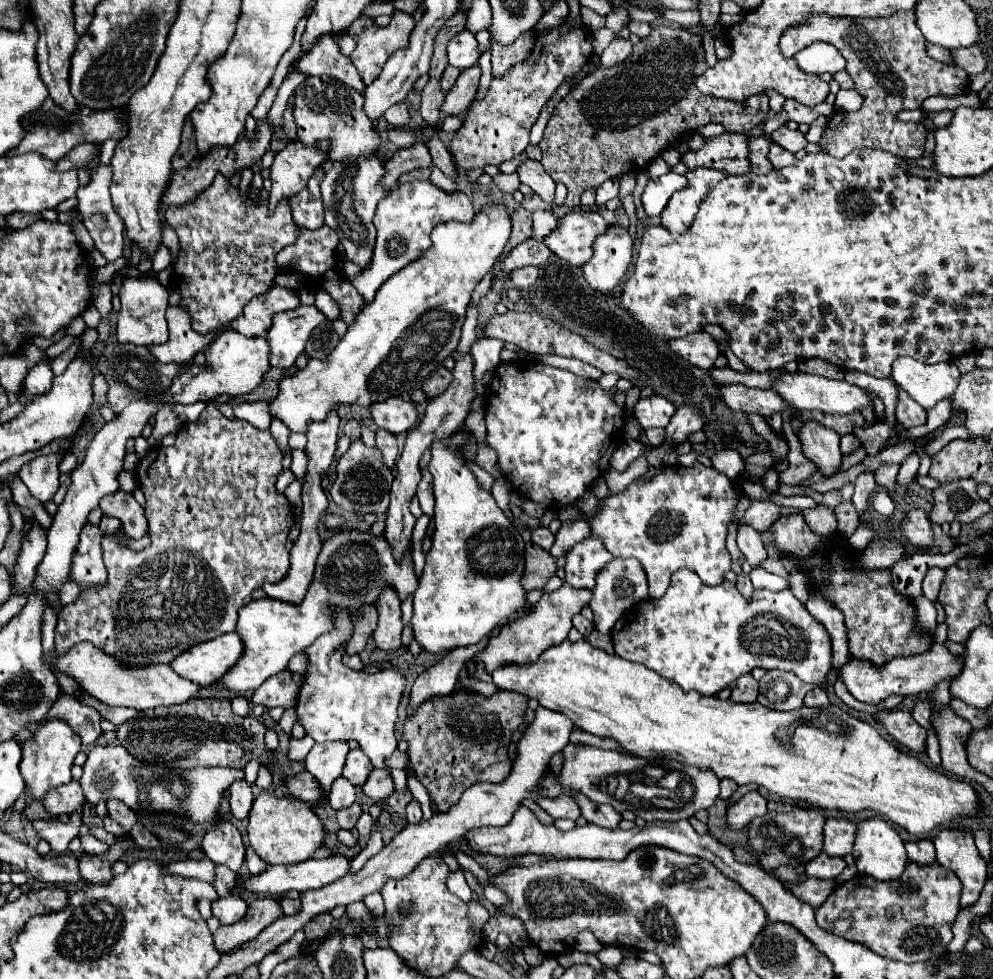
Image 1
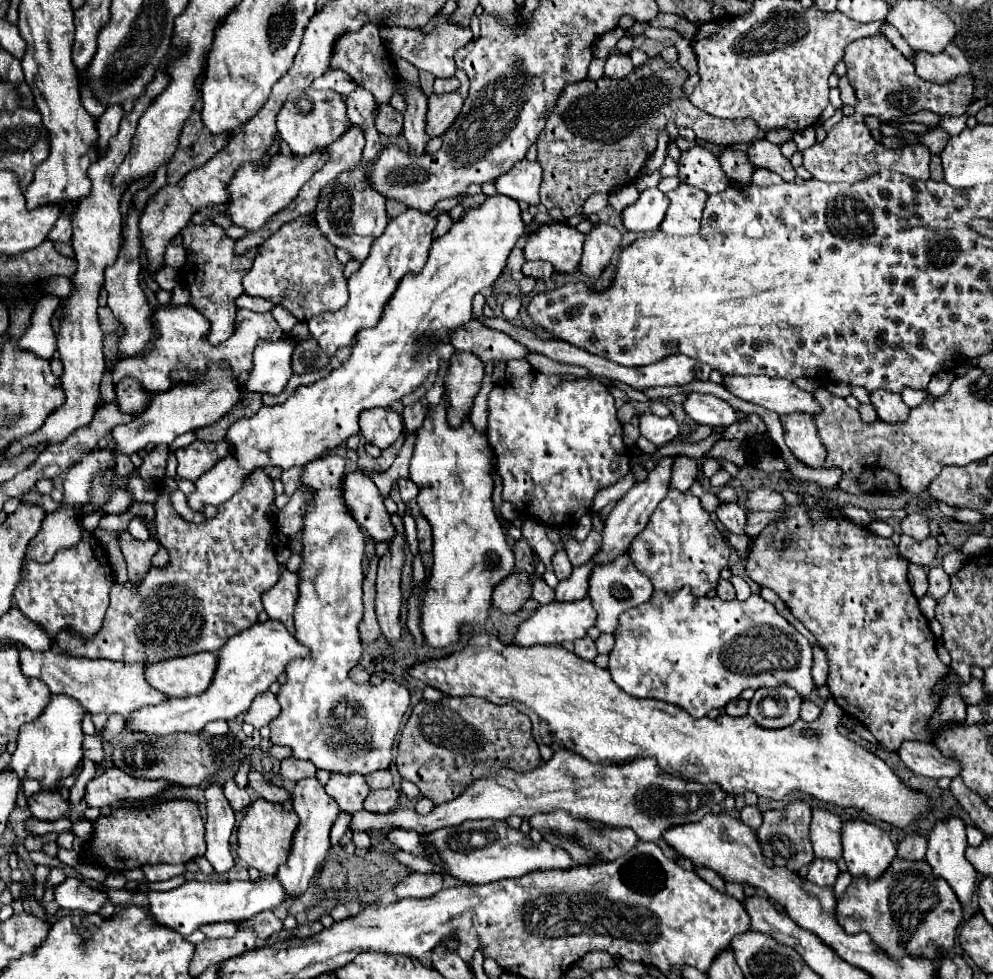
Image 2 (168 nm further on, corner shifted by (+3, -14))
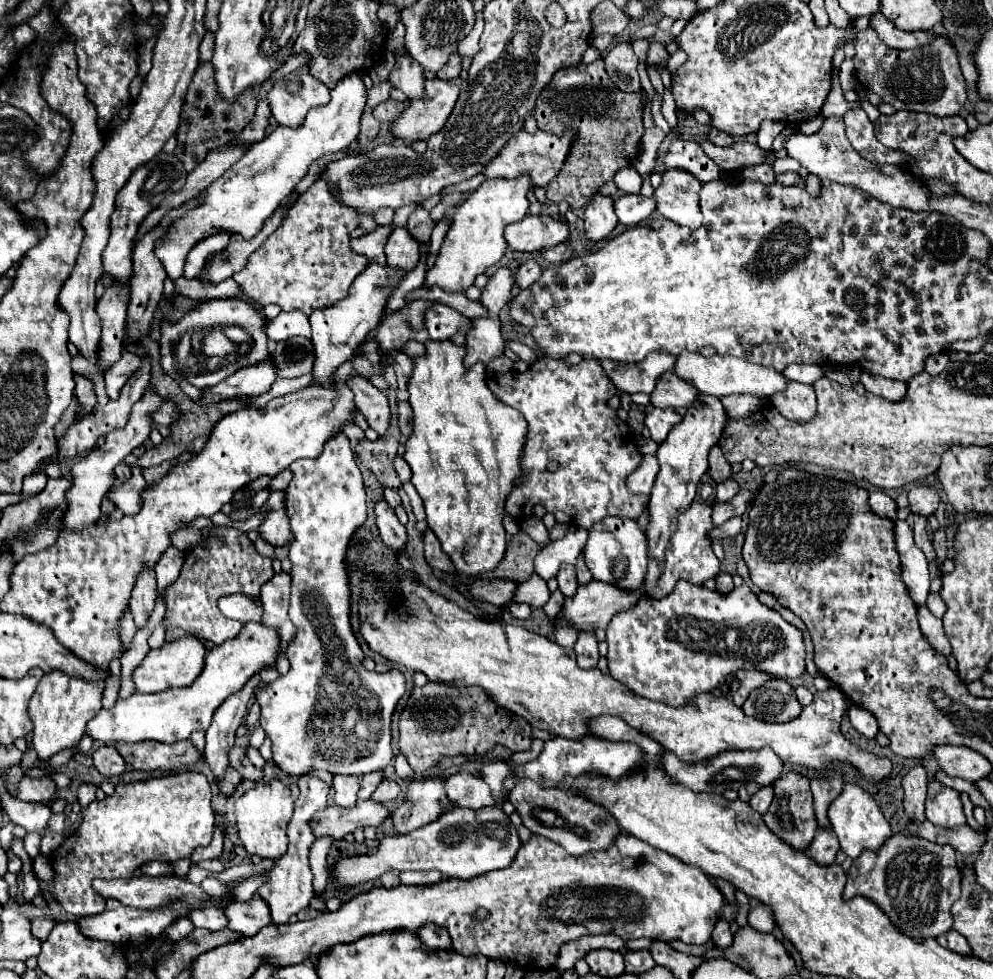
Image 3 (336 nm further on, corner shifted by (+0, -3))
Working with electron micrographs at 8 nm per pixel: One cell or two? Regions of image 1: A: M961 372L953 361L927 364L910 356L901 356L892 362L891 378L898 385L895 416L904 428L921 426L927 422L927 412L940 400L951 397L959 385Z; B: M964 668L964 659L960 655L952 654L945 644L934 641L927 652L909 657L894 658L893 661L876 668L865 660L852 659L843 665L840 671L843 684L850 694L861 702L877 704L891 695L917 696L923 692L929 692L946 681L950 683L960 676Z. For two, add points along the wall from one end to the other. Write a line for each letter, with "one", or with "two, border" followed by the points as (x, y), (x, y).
A: two, border (898, 387), (900, 386), (927, 410)
B: one

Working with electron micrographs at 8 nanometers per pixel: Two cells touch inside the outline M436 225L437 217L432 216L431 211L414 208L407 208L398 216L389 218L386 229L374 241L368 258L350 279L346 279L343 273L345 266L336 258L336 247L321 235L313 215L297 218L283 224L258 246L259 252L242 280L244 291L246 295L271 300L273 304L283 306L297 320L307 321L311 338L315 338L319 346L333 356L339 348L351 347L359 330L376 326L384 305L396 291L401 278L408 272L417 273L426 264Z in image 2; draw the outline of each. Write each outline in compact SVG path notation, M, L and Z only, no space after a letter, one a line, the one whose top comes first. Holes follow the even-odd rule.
M407 208L398 216L389 218L386 229L374 241L368 258L347 279L347 304L340 310L324 312L307 320L309 335L328 355L333 356L339 348L351 347L359 330L378 324L384 305L396 291L401 278L408 272L417 273L426 264L436 225L437 217L432 216L431 211L414 208Z
M312 214L283 224L258 247L251 269L242 280L246 295L271 300L299 321L340 310L347 304L349 290L343 273L345 266L336 258L336 247L321 235Z

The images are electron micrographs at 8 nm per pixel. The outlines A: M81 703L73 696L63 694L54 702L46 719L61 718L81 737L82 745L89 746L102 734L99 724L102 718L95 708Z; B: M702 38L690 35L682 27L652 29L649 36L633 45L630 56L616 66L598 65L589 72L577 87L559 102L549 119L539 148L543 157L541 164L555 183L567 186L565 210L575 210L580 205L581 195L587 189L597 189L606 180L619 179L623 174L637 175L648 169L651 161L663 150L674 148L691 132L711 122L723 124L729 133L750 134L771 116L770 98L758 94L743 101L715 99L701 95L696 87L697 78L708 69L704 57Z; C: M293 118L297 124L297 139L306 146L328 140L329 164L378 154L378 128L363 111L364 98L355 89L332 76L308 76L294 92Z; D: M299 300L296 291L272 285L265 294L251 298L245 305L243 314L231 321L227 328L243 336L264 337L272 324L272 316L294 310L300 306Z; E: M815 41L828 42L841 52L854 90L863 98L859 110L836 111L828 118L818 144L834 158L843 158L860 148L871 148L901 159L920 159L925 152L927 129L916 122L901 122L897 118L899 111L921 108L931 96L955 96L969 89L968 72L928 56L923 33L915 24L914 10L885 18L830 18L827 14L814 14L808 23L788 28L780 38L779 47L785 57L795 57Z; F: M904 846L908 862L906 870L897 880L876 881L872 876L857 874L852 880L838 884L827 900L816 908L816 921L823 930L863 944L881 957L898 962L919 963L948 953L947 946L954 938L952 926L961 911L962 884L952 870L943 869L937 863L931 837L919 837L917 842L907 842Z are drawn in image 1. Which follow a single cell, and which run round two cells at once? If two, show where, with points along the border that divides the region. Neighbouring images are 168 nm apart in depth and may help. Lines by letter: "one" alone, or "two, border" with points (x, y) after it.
A: one
B: one
C: one
D: one
E: one
F: two, border (908, 860), (910, 859), (917, 864), (929, 864), (935, 861)

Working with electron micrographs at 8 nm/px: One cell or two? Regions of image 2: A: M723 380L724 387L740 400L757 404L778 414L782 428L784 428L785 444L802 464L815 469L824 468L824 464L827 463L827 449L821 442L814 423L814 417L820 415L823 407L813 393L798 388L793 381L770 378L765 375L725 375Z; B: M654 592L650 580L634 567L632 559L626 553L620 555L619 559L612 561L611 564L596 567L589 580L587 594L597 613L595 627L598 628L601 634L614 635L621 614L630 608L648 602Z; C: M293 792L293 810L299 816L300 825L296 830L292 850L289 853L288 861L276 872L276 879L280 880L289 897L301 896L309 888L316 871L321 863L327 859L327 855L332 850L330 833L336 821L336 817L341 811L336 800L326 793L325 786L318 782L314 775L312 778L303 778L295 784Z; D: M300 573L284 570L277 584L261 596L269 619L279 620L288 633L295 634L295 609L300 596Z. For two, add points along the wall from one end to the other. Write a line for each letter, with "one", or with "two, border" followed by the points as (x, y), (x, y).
A: two, border (779, 416), (800, 412), (813, 417)
B: one
C: one
D: one

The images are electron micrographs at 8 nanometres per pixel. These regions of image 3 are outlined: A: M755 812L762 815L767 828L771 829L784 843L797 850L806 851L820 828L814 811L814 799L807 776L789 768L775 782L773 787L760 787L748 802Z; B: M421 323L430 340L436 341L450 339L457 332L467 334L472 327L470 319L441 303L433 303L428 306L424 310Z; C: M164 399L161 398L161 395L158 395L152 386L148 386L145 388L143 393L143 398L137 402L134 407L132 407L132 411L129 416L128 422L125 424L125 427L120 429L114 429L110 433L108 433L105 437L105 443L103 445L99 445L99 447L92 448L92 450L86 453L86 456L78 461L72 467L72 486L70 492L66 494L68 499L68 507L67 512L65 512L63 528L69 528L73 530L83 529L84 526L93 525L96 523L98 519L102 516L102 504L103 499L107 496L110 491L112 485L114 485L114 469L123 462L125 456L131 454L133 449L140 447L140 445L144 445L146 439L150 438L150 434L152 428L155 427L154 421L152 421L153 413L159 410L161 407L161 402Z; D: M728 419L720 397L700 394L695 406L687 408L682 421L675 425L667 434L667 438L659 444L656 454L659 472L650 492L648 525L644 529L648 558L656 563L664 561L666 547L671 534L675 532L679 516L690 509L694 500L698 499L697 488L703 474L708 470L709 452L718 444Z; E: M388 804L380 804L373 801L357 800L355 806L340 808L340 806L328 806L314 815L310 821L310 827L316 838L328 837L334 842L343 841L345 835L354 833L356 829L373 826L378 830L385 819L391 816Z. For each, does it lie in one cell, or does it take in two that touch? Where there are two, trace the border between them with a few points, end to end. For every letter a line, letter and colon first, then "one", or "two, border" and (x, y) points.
A: two, border (772, 787), (773, 796), (770, 805), (763, 815)
B: one
C: one
D: one
E: one

